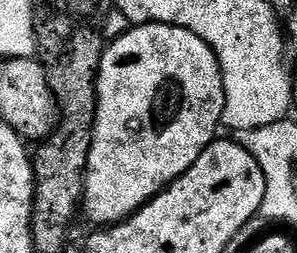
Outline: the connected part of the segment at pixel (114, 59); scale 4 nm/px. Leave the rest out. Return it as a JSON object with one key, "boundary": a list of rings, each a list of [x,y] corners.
{"boundary":[[[136,25],[128,28],[127,32],[114,38],[104,48],[101,67],[99,68],[99,82],[97,83],[97,115],[95,116],[95,130],[93,131],[93,143],[87,156],[87,178],[83,181],[83,204],[82,212],[87,213],[87,217],[92,221],[92,226],[106,227],[108,225],[118,225],[120,221],[126,221],[132,217],[145,203],[149,203],[162,189],[185,175],[197,159],[212,141],[216,140],[218,129],[223,125],[223,112],[225,111],[225,83],[221,75],[219,60],[214,51],[205,43],[205,39],[197,39],[193,31],[185,31],[176,25]]]}

